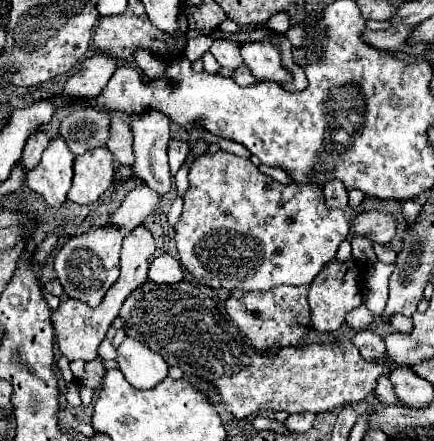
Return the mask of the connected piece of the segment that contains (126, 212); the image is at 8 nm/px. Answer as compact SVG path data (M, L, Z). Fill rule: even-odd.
M143 184L127 194L117 212L111 214L109 224L119 226L123 230L133 230L141 226L159 208L161 208L161 194L153 192L149 186Z

